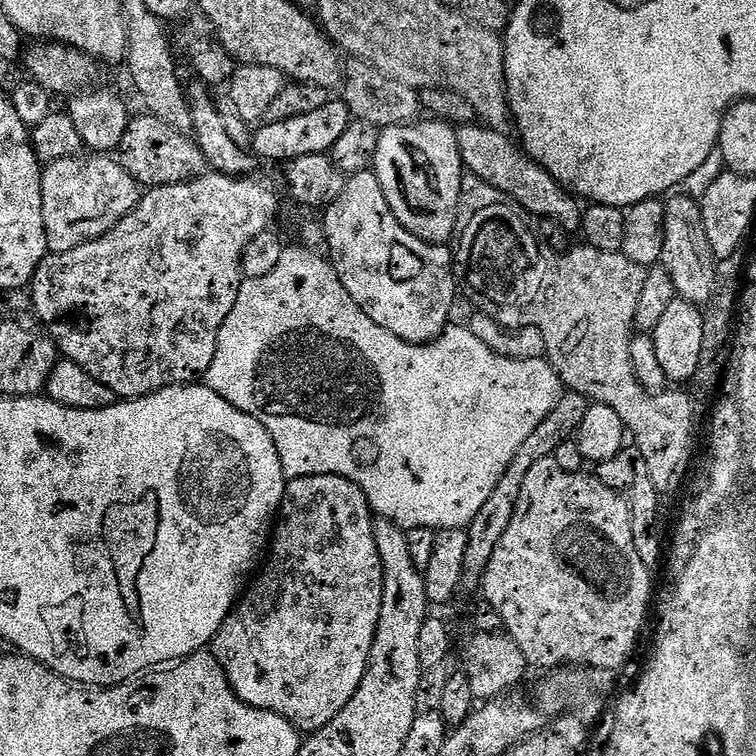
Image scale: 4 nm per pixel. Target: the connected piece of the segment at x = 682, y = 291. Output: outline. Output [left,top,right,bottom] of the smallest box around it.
[662,194,717,306]

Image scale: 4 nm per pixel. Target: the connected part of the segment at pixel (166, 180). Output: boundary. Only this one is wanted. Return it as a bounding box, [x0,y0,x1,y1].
[118,115,208,190]

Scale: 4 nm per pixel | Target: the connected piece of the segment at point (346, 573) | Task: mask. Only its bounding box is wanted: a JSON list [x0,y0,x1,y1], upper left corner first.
[210,477,384,734]

